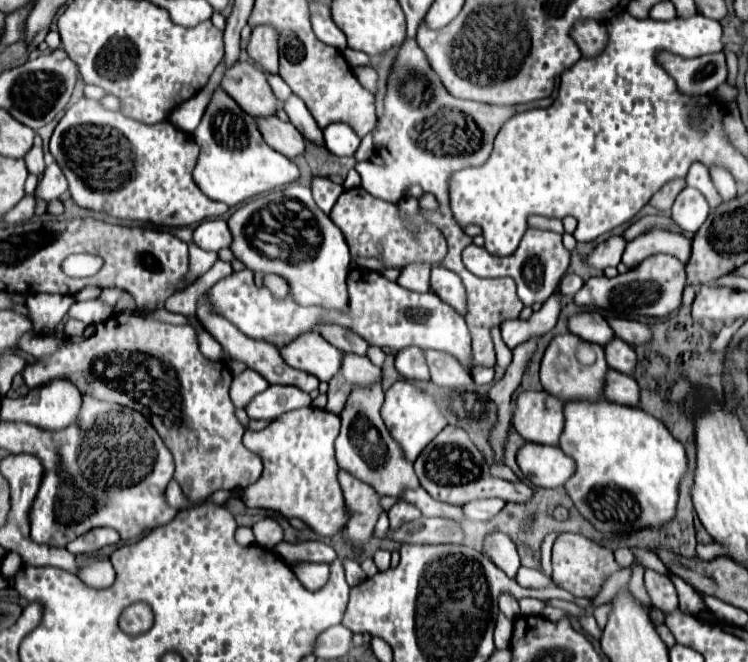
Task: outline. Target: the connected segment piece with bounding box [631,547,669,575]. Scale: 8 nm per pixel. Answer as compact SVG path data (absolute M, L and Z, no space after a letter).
M631 547L631 553L633 553L635 559L637 559L641 565L645 565L647 569L653 569L653 571L657 571L657 573L661 573L661 575L667 575L667 573L669 573L667 567L661 563L661 559L659 559L653 551L645 551L645 549L641 549L641 547Z

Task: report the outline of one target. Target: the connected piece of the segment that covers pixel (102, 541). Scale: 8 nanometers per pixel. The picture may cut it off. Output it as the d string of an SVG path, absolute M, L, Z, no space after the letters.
M91 529L87 531L85 535L77 537L75 541L67 543L67 549L73 553L73 555L79 555L79 553L91 553L91 551L97 551L105 545L113 545L113 543L119 543L119 535L115 529Z

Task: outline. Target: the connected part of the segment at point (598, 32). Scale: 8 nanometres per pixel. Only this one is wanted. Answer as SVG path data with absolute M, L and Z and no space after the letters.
M583 19L573 25L571 37L577 43L581 55L585 59L591 59L593 55L599 55L605 49L607 29L603 23L597 23L593 19Z

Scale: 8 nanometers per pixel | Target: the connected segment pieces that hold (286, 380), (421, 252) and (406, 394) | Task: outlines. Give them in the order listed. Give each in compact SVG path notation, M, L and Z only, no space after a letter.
M205 299L199 301L197 317L201 319L205 331L209 331L209 335L213 335L213 337L221 343L223 351L229 355L229 361L243 361L249 369L255 369L259 375L263 375L271 385L275 385L275 383L277 383L277 385L295 385L295 387L303 389L305 393L311 393L313 389L319 387L319 379L317 379L315 375L309 375L309 373L305 373L305 371L297 371L297 369L289 367L289 365L281 359L277 347L273 347L271 343L265 343L265 341L249 339L249 337L243 335L235 325L231 325L227 319L223 319L223 317L217 315L217 313L213 313L213 311L209 309L209 305L205 303Z
M361 187L345 191L339 197L339 201L335 203L329 217L343 231L353 257L375 257L375 259L381 259L385 263L385 267L391 267L391 269L403 269L409 263L437 265L437 263L441 263L441 259L447 253L445 237L441 235L441 231L437 227L425 223L421 213L417 213L419 233L413 237L413 231L409 231L407 225L403 223L403 219L397 215L395 203L381 201L381 199L365 193Z
M397 381L385 391L385 403L381 407L381 417L389 429L389 433L401 443L401 449L405 451L405 459L415 461L419 453L427 447L431 439L437 437L437 433L447 425L447 419L439 411L435 399L417 387L413 387L407 381Z

